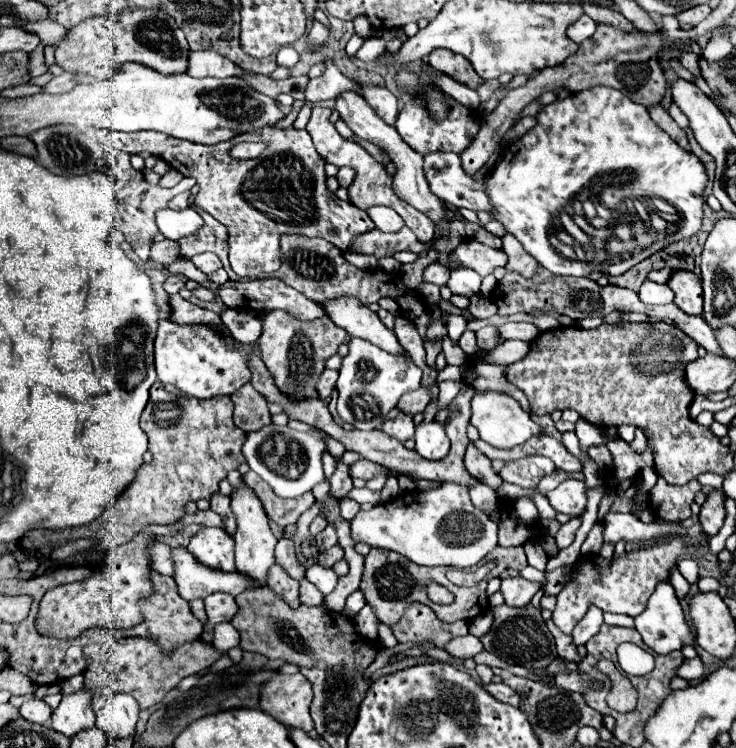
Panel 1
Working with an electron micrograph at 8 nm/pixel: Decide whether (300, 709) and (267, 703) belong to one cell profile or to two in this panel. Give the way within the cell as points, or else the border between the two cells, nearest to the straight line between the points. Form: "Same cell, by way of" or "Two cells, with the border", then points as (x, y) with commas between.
Same cell, by way of (299, 699)

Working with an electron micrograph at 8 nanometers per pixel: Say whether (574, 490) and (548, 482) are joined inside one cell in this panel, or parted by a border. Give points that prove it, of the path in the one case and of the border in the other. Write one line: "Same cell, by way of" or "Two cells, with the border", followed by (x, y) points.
Two cells, with the border (546, 495), (549, 491), (552, 491), (554, 488), (557, 488), (562, 482), (565, 482), (566, 480), (581, 480), (583, 483), (585, 483)

